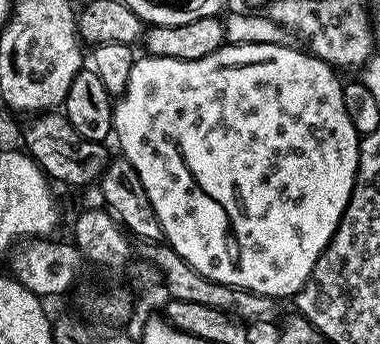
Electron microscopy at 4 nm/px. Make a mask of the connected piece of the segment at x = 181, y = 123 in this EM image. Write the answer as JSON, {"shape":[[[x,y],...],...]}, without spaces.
{"shape":[[[232,43],[218,47],[209,53],[209,57],[193,61],[181,61],[173,57],[162,59],[144,54],[136,58],[133,73],[129,73],[129,81],[123,87],[123,94],[114,100],[112,113],[113,135],[115,139],[119,138],[122,158],[127,159],[133,169],[137,169],[137,177],[141,177],[141,185],[145,185],[145,193],[149,193],[153,213],[157,213],[157,221],[161,221],[167,246],[172,247],[190,267],[197,269],[197,273],[221,285],[240,287],[276,301],[282,301],[286,295],[287,298],[294,297],[305,285],[309,273],[313,273],[317,257],[321,257],[329,245],[345,213],[359,164],[361,137],[353,129],[349,113],[345,113],[343,83],[335,76],[338,75],[336,68],[321,61],[316,55],[303,51],[298,51],[295,45]]]}

